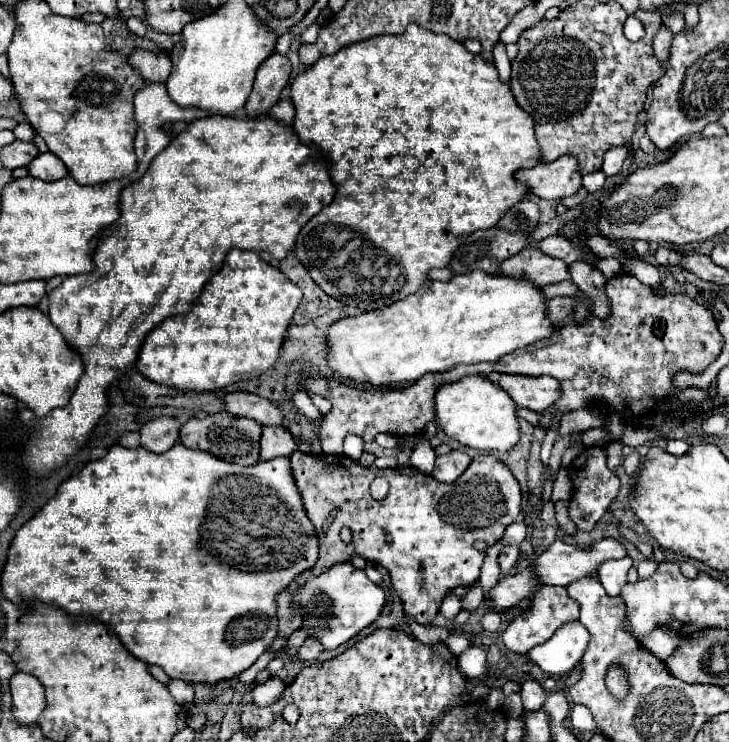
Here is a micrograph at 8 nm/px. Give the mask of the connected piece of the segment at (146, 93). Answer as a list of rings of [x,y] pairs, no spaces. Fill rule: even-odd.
[[[148,82],[144,90],[140,90],[136,96],[134,96],[134,108],[136,108],[136,122],[138,122],[138,134],[136,134],[136,156],[138,156],[138,168],[136,168],[136,178],[140,178],[152,158],[156,154],[160,154],[168,142],[170,142],[170,136],[162,132],[162,124],[164,122],[190,122],[192,120],[192,114],[194,114],[194,120],[196,118],[204,118],[204,114],[200,114],[200,110],[188,110],[188,108],[182,108],[182,106],[176,106],[176,102],[172,102],[172,98],[168,98],[168,92],[166,92],[166,86],[164,84],[152,84]]]

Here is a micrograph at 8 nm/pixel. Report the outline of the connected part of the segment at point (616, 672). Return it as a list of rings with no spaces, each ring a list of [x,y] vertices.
[[[612,666],[606,676],[606,686],[616,698],[624,698],[628,694],[628,682],[626,682],[624,670],[618,666]]]

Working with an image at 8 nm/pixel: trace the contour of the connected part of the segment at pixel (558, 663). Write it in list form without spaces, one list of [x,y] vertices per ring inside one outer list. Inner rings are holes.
[[[574,620],[560,626],[546,644],[536,646],[528,652],[528,656],[552,676],[568,676],[582,660],[588,640],[588,630],[578,620]]]

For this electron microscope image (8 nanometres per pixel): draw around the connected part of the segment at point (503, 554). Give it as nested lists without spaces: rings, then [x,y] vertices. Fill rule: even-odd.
[[[512,544],[504,546],[498,554],[498,564],[502,568],[502,574],[508,574],[510,568],[516,564],[516,560],[518,560],[518,546],[512,546]]]

